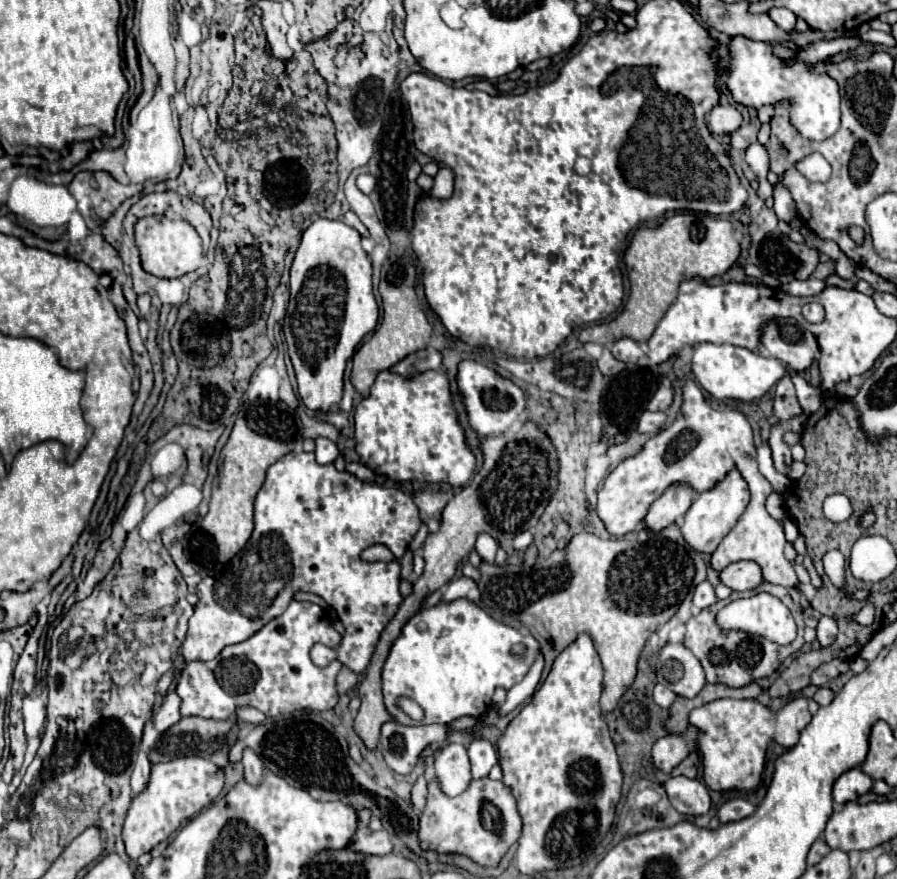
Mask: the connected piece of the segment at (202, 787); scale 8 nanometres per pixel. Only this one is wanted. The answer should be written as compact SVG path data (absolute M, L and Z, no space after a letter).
M198 755L152 765L148 785L142 793L138 793L132 799L122 831L122 839L130 859L136 861L140 855L150 853L160 841L168 839L190 817L194 817L204 807L208 807L220 795L222 787L224 787L224 771L218 765Z

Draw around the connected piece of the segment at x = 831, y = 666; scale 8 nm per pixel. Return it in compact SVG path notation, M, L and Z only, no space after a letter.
M842 659L830 661L830 663L826 663L826 665L820 665L820 667L812 673L812 685L822 687L822 685L826 685L830 679L834 679L834 677L846 673L846 671L848 671L848 663L842 661Z

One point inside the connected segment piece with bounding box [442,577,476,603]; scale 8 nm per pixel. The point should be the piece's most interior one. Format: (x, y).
(457, 588)

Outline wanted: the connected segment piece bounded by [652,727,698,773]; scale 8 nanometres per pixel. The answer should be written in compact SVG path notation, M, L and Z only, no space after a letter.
M688 727L682 737L664 735L662 739L658 739L652 747L654 767L664 773L670 773L690 751L696 749L696 735L698 735L698 729Z

